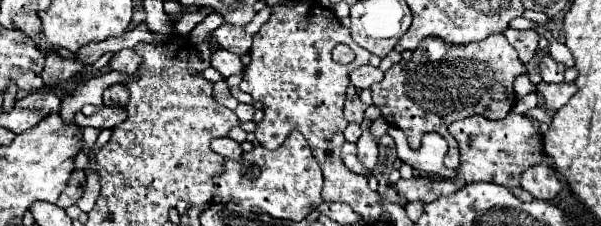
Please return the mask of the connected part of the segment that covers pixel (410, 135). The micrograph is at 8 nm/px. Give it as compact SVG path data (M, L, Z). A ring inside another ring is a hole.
M491 35L479 43L467 43L467 45L449 45L439 37L431 37L421 41L421 45L413 51L413 57L409 61L401 61L393 65L381 83L375 83L371 87L373 91L373 105L377 105L387 119L389 125L399 127L407 135L407 143L411 149L421 147L421 137L429 131L435 131L447 139L449 151L445 155L445 165L449 169L455 169L459 165L459 147L457 141L449 135L447 127L457 119L467 119L473 115L483 115L487 119L503 119L513 109L517 97L513 91L513 81L517 75L525 75L527 67L519 61L515 49L507 45L507 39L503 35Z

